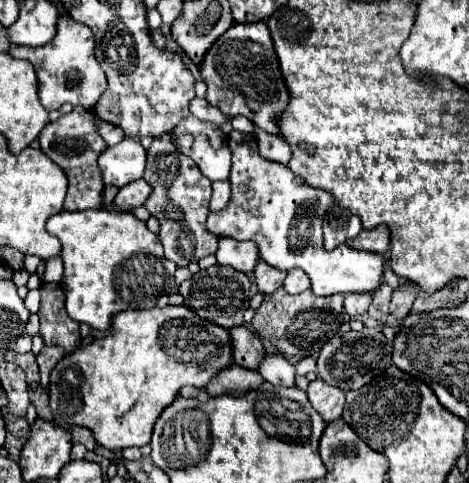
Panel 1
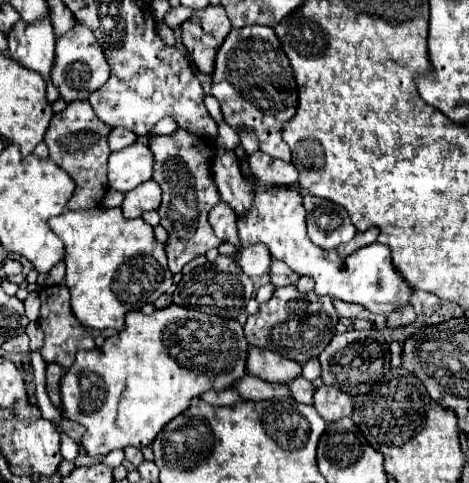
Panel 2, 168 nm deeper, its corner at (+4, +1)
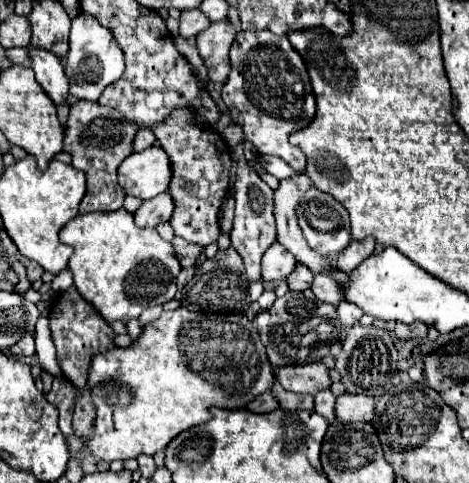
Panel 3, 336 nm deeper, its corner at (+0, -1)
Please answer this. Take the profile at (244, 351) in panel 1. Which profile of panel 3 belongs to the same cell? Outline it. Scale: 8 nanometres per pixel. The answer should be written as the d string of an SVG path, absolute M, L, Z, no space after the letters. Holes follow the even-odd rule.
M323 363L281 367L277 369L277 381L283 385L285 391L309 393L309 395L315 395L317 391L331 387L329 369Z

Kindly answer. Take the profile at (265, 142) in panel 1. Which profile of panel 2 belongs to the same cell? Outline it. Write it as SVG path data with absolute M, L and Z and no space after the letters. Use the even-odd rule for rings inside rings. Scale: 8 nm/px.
M257 151L249 155L249 167L259 181L265 181L265 185L297 185L295 165L281 159L271 159L267 153Z

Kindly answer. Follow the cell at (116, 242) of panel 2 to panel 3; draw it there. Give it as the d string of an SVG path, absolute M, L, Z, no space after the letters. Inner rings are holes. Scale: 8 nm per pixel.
M125 209L77 215L61 229L59 237L75 249L69 261L75 287L109 323L117 319L127 323L139 317L145 307L163 305L177 293L175 279L181 265L173 245L163 241L155 229L137 227Z

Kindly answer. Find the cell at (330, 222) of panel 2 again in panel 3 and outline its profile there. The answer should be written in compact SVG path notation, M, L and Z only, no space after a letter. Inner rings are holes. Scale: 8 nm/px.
M311 187L301 197L301 203L297 205L297 221L299 221L299 227L303 229L303 235L305 235L307 243L309 243L309 247L313 247L315 251L321 251L323 255L335 257L351 241L351 235L349 235L349 215L347 215L345 207L333 195L323 193L317 187Z

